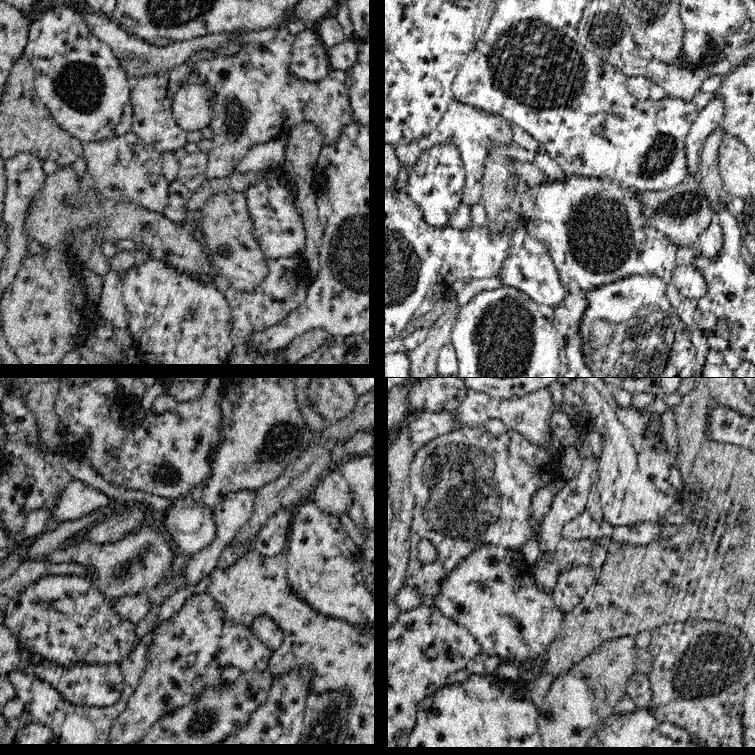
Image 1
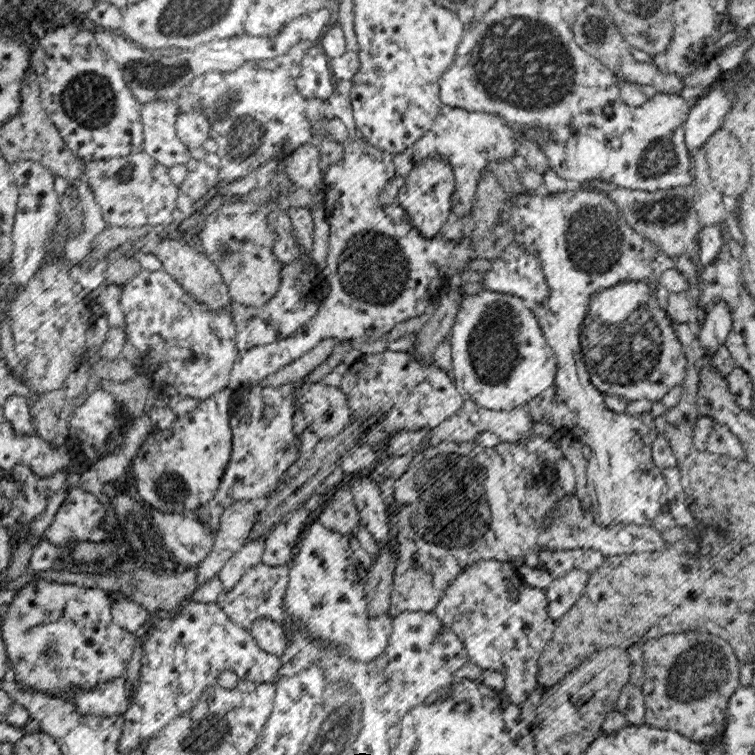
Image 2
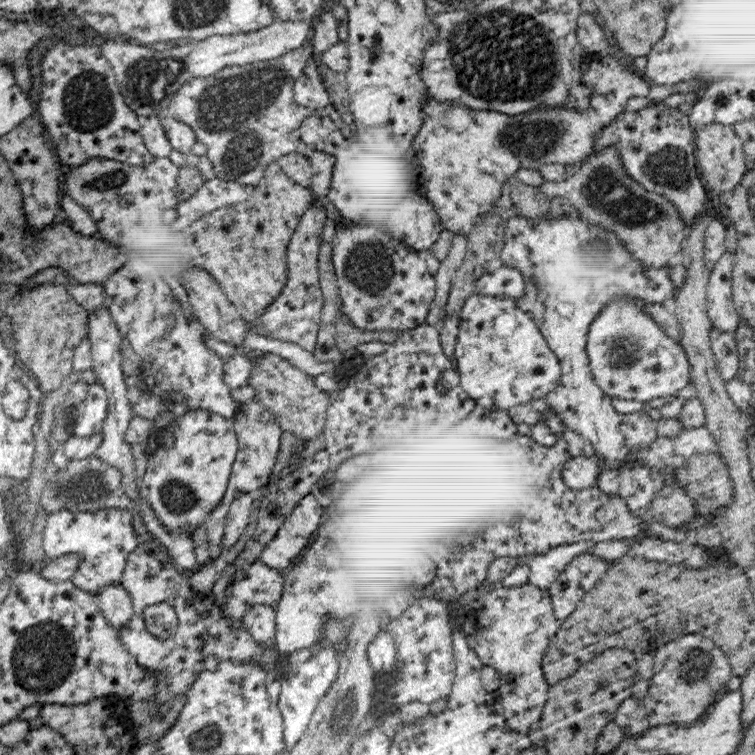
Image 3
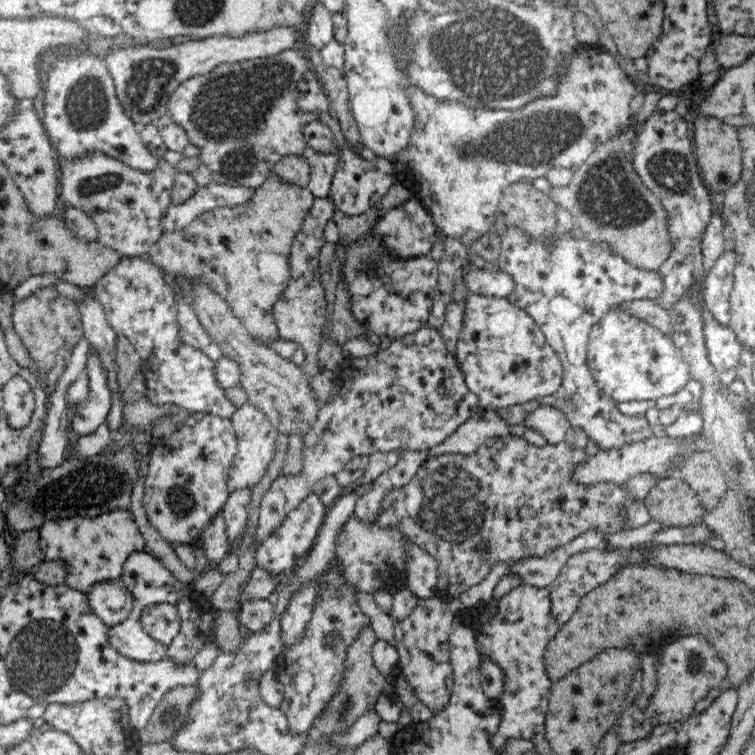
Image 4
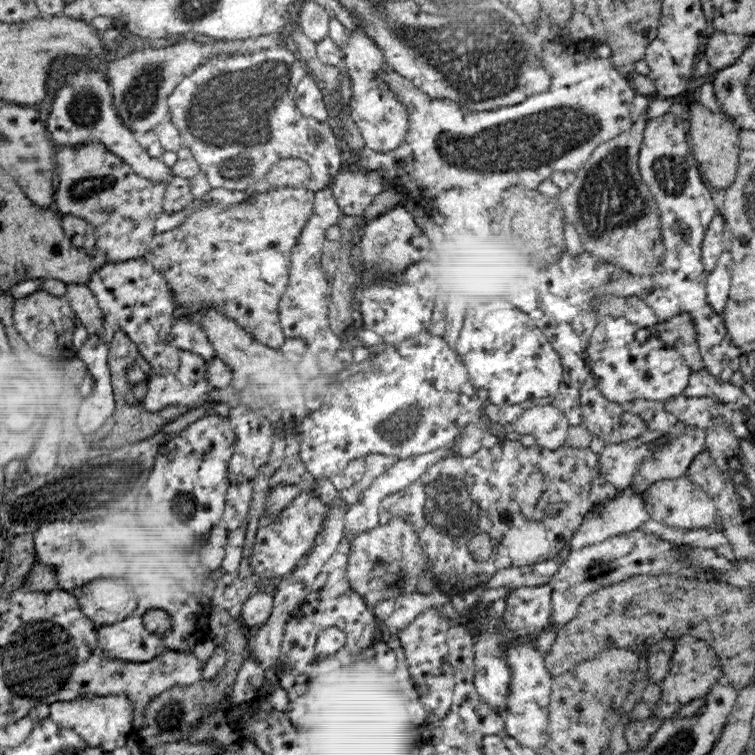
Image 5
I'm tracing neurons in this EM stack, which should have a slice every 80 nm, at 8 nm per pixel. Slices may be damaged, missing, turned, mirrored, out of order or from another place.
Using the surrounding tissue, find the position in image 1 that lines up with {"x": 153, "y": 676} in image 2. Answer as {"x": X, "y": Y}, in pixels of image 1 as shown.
{"x": 149, "y": 665}

